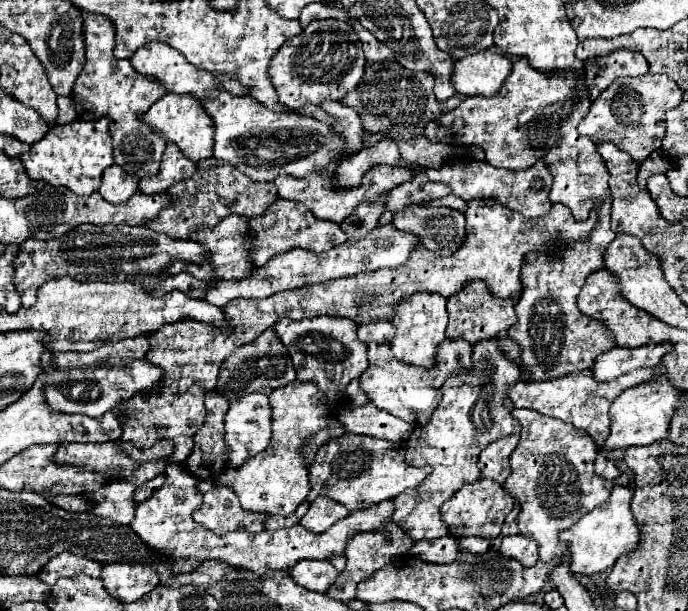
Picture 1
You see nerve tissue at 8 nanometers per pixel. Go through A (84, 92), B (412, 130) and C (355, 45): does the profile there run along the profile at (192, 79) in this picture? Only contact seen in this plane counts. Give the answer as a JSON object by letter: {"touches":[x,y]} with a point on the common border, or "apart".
{"A":{"touches":[149,75]},"B":{"touches":[357,113]},"C":{"touches":[330,99]}}

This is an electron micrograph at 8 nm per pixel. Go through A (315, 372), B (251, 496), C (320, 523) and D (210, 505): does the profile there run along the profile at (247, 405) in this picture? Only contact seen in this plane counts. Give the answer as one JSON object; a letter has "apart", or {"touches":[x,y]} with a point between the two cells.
{"A":"apart","B":{"touches":[269,440]},"C":"apart","D":"apart"}

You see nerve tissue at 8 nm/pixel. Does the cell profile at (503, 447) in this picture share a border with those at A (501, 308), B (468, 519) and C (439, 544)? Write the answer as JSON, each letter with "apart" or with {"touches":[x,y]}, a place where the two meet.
{"A":"apart","B":{"touches":[492,480]},"C":"apart"}

